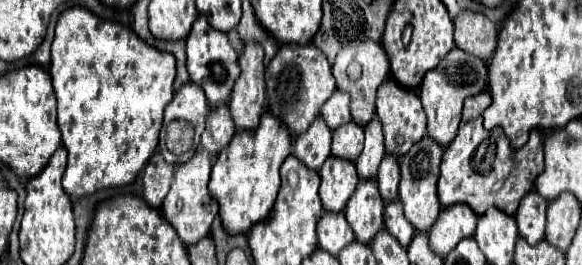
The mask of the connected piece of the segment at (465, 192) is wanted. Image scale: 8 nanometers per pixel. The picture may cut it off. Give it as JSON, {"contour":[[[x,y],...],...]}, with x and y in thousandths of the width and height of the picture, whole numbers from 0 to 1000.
{"contour":[[[823,347],[799,377],[796,445],[782,528],[765,558],[758,604],[758,664],[751,687],[758,777],[802,770],[820,815],[830,815],[837,785],[851,777],[868,808],[881,815],[892,785],[895,747],[916,717],[916,687],[933,649],[933,513],[926,491],[912,498],[905,551],[895,566],[878,566],[878,551],[857,551],[864,528],[861,491],[837,498],[830,483],[830,423],[844,400],[840,347]]]}

